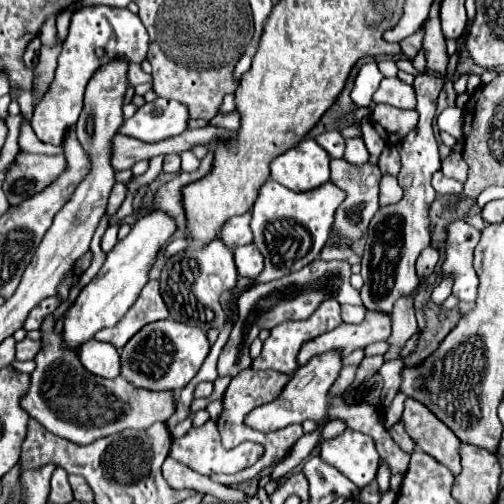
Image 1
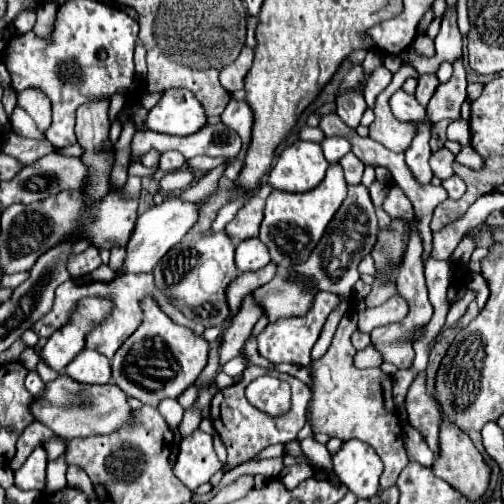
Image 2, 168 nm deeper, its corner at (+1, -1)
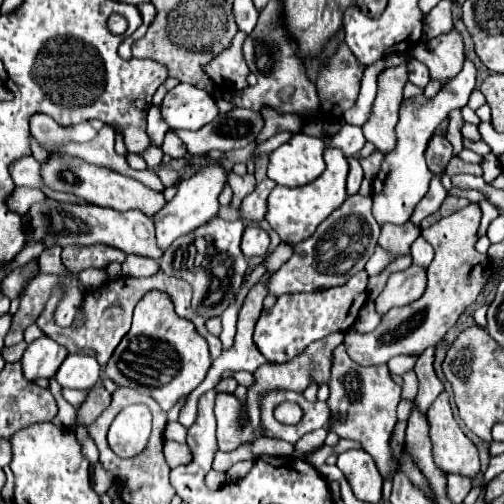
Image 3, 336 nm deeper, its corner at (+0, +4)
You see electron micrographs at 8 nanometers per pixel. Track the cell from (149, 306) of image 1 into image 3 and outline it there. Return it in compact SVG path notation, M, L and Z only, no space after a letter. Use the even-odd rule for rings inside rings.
M159 271L159 273L151 275L151 277L117 277L117 279L109 281L109 283L105 283L105 285L101 285L101 287L95 289L95 291L85 291L85 293L83 293L83 299L81 299L81 303L79 303L79 307L77 307L77 309L85 315L85 323L83 323L81 327L73 327L73 325L71 325L71 327L59 327L59 325L55 323L55 309L57 309L59 301L63 299L63 289L65 289L63 285L55 285L55 289L53 289L53 293L51 293L51 297L49 297L49 301L47 301L47 305L45 305L45 309L43 309L43 313L39 315L39 319L37 319L35 323L41 327L41 331L43 331L45 335L49 335L49 337L55 339L57 343L65 345L65 347L69 349L69 353L97 355L101 367L107 365L107 361L109 361L109 357L113 355L115 347L117 347L119 341L125 337L125 333L131 329L131 317L133 317L133 309L135 309L137 301L139 301L147 291L151 291L151 289L161 289L161 291L165 291L165 293L171 295L177 315L183 317L183 319L189 319L189 321L195 325L197 333L207 339L209 351L211 351L211 359L217 359L217 357L221 355L221 351L223 351L221 339L215 337L215 335L211 335L211 333L207 331L207 327L205 327L205 319L203 319L201 315L195 315L195 311L191 309L191 297L193 297L191 285L189 285L187 281L183 281L183 279L169 277L169 275L165 275L163 271Z

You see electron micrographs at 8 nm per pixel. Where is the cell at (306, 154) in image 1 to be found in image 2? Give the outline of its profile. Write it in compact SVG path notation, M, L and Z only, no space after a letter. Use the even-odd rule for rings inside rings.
M294 142L278 156L268 174L268 184L276 190L306 192L316 188L328 170L322 148L316 142Z

